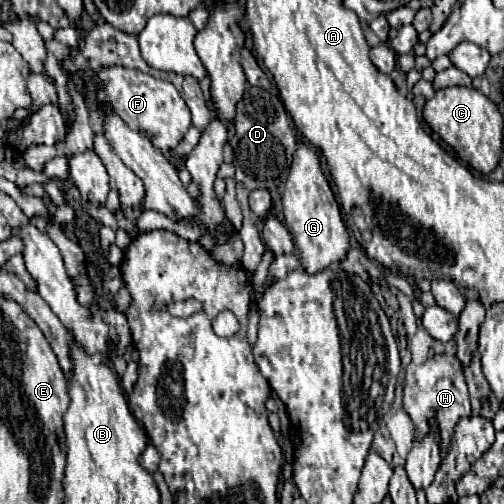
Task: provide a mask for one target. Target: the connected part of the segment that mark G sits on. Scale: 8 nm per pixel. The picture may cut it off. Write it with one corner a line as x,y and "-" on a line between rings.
301,144
293,156
289,178
285,182
285,192
281,198
285,226
293,234
295,250
299,254
301,268
307,274
321,272
331,264
339,264
349,250
349,234
343,224
339,204
331,192
329,182
325,180
319,158
311,146

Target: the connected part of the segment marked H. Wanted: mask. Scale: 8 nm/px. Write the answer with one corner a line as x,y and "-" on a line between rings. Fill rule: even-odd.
433,356
431,360
423,364
409,364
405,368
405,382
403,382
403,410
409,414
413,422
415,438
421,440
429,432
433,432
431,420
435,418
435,426
439,432
439,448
441,458
447,456
447,444
451,444
451,432
455,432
455,424
463,416
471,416
472,410
469,406
469,394
467,384
463,378
463,366
455,356

